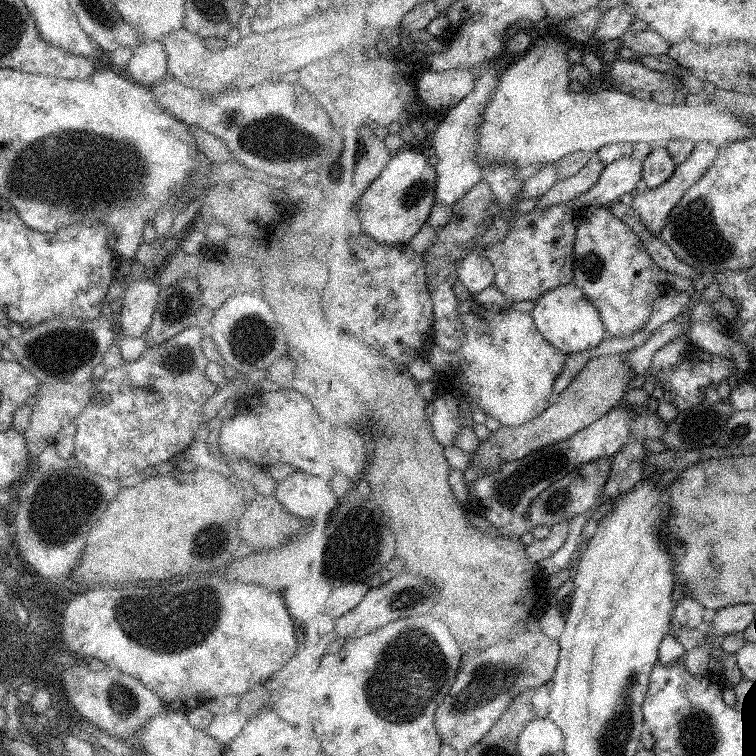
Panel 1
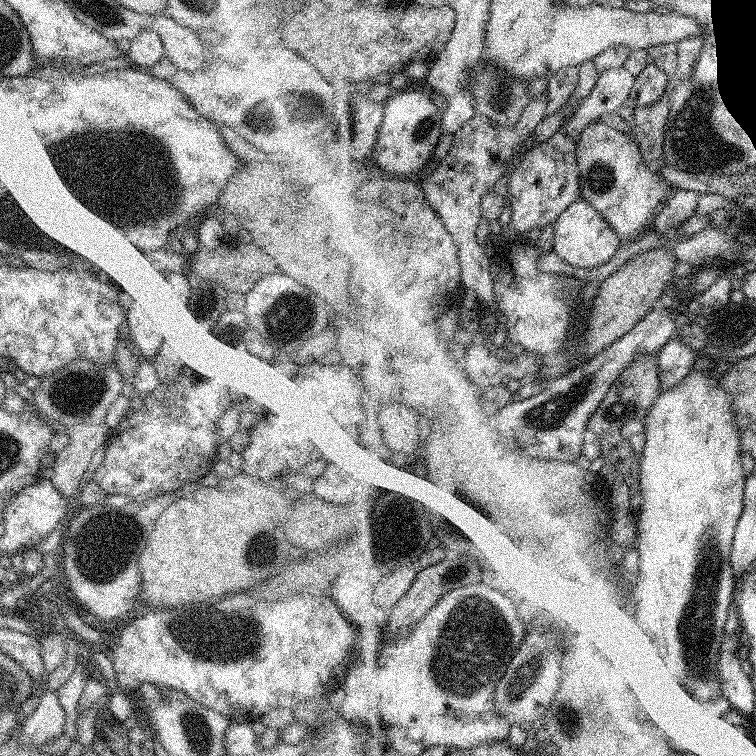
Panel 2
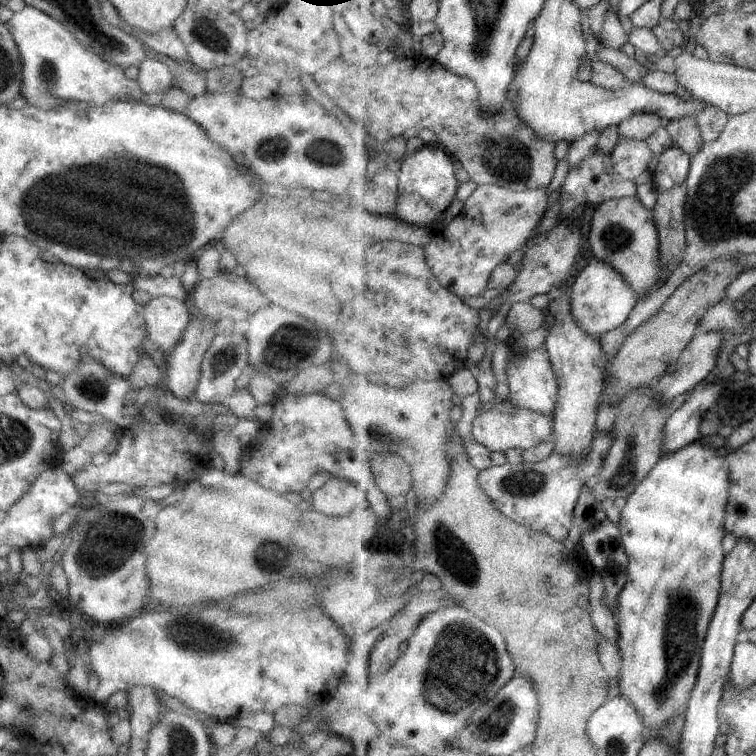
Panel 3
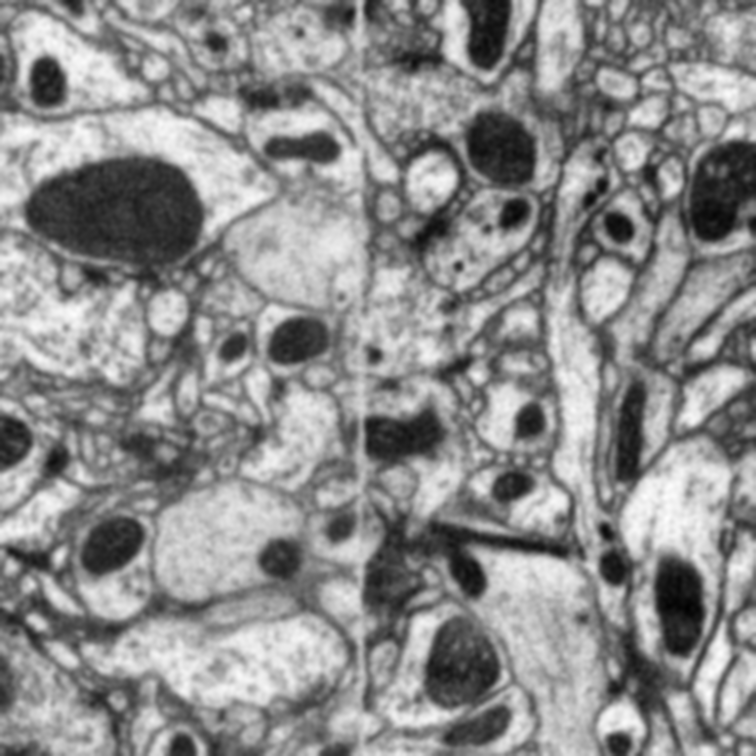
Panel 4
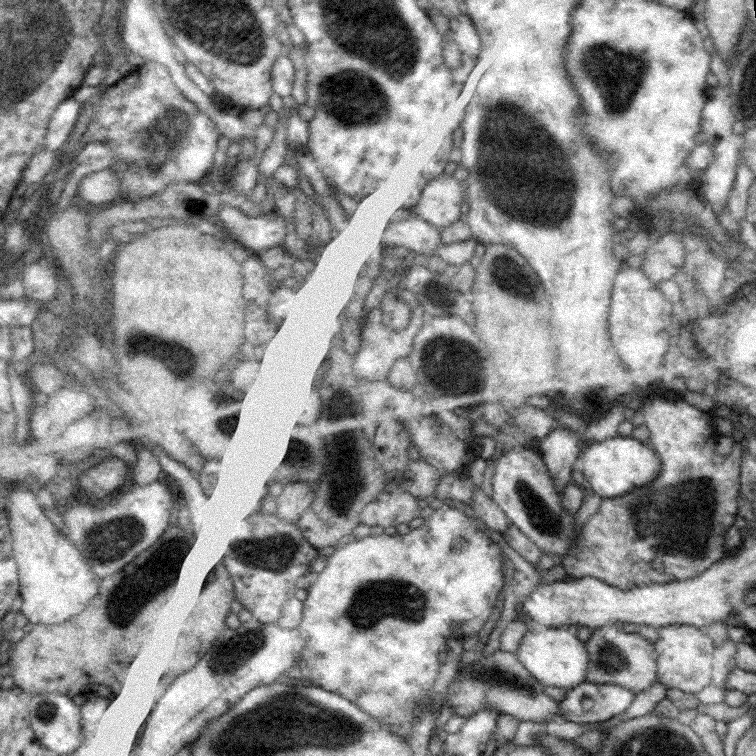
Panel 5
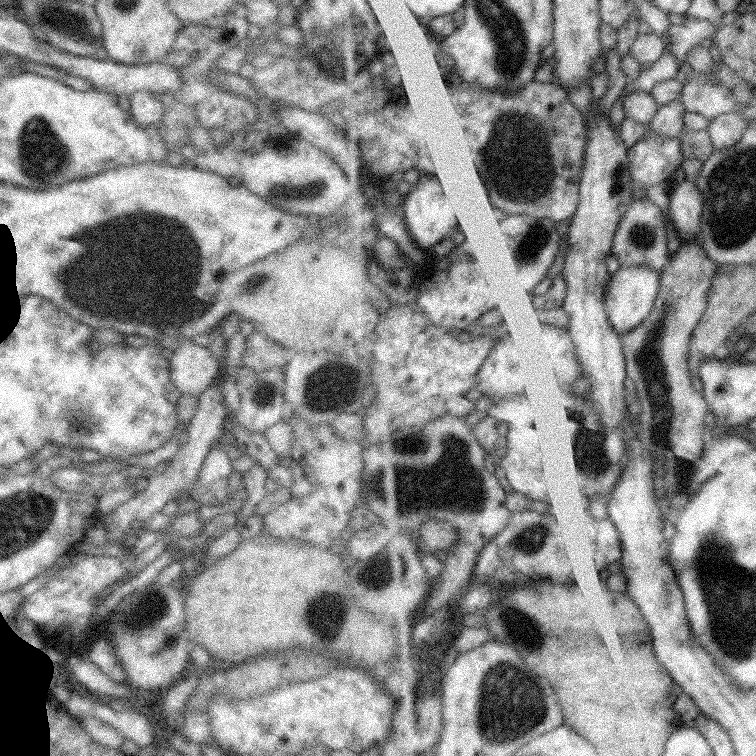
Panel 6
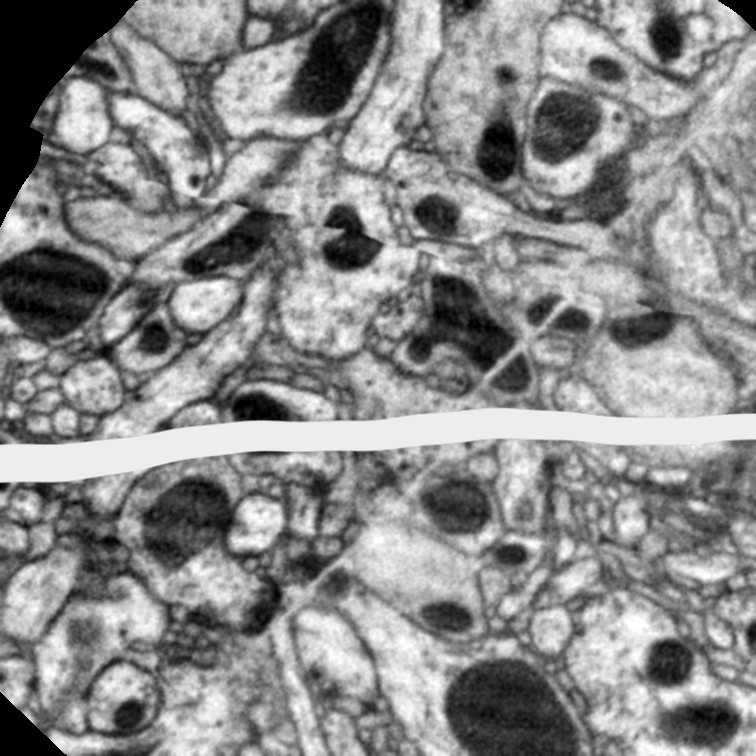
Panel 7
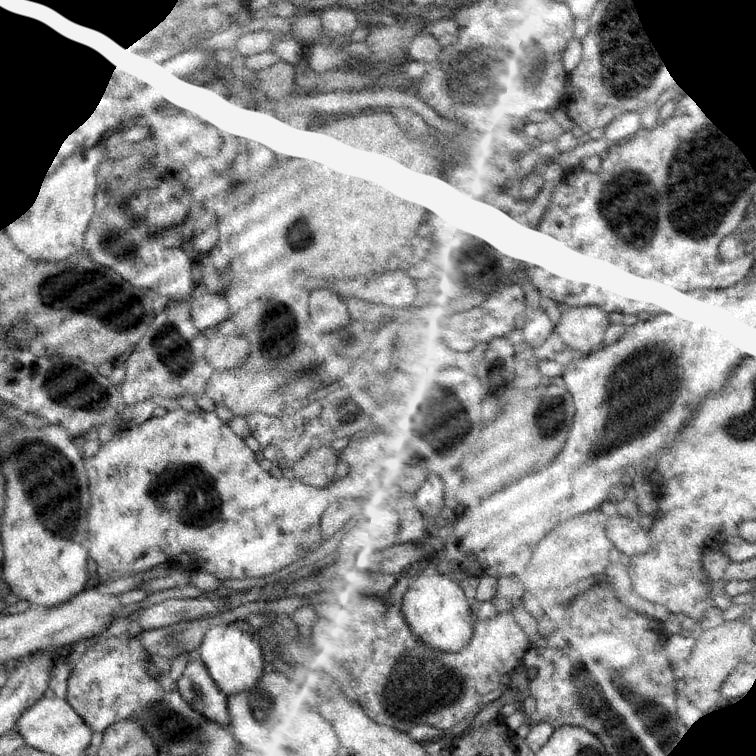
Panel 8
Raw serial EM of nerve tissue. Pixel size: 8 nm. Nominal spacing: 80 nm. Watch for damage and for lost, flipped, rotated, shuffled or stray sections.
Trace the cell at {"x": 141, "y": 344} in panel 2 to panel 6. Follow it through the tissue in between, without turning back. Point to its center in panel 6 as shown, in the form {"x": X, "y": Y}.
{"x": 191, "y": 369}

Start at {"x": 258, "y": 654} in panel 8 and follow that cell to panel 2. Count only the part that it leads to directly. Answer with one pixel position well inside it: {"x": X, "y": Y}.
{"x": 584, "y": 237}

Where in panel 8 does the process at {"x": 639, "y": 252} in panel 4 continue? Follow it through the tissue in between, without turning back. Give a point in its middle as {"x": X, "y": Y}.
{"x": 267, "y": 717}

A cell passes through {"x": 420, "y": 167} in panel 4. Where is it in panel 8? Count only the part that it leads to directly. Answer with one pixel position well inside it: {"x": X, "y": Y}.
{"x": 437, "y": 612}

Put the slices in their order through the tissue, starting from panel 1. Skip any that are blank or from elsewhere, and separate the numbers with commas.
1, 2, 3, 4, 6, 7, 5, 8

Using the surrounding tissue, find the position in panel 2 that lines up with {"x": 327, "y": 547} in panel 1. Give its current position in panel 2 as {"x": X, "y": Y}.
{"x": 374, "y": 535}

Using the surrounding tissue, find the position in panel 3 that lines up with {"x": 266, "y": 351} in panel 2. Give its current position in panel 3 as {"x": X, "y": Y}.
{"x": 256, "y": 384}

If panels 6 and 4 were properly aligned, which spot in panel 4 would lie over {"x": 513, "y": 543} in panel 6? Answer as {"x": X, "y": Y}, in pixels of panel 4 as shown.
{"x": 479, "y": 499}

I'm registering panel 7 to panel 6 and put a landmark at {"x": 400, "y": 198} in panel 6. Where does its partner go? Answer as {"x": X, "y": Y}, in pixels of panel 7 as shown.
{"x": 277, "y": 554}

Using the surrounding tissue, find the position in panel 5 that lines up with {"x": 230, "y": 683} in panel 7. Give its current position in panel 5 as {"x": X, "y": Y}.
{"x": 731, "y": 355}

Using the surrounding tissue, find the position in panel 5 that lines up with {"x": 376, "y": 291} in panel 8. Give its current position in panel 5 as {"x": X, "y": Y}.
{"x": 267, "y": 327}

